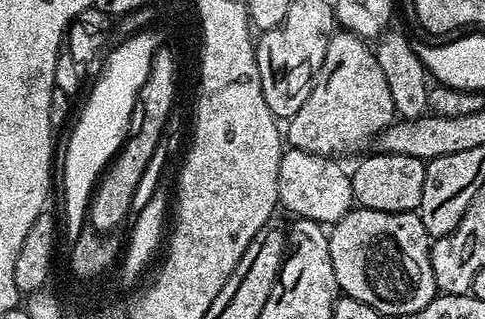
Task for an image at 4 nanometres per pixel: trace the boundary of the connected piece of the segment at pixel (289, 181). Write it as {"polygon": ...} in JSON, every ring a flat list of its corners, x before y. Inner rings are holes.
{"polygon":[[287,149,280,160,278,177,278,201,281,209,291,210,291,215,313,222,333,224,340,221,355,205,355,200,350,174,338,162,341,161,325,154]]}

